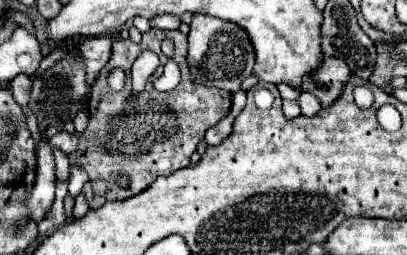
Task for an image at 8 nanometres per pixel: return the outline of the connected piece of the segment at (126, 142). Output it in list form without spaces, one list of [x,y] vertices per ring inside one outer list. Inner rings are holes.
[[[151,29],[151,31],[143,33],[141,43],[133,43],[131,39],[115,41],[113,55],[111,55],[109,63],[103,67],[103,71],[99,73],[99,77],[91,89],[89,125],[79,139],[77,153],[73,153],[69,157],[69,161],[79,163],[89,173],[91,181],[103,179],[109,185],[109,189],[103,195],[93,195],[91,185],[85,185],[83,191],[87,195],[89,207],[97,209],[105,201],[133,197],[133,195],[141,193],[143,189],[147,189],[159,175],[171,175],[173,171],[187,167],[189,157],[195,153],[205,131],[209,127],[215,127],[229,113],[229,107],[231,107],[229,91],[223,91],[223,95],[221,95],[221,89],[197,85],[191,79],[189,67],[187,67],[187,37],[181,31]],[[163,39],[173,39],[173,43],[175,43],[173,59],[181,67],[185,81],[181,81],[173,91],[167,91],[167,93],[157,91],[153,87],[153,83],[149,81],[141,95],[131,97],[131,65],[141,55],[141,51],[145,51],[145,49],[155,51],[161,59],[161,67],[159,67],[159,73],[155,73],[153,77],[159,77],[163,73],[163,65],[167,63],[167,57],[161,53]],[[113,69],[123,69],[127,75],[125,87],[119,93],[115,93],[107,83],[107,77]],[[119,175],[129,175],[131,187],[127,187],[127,189],[115,187],[113,181]]]

